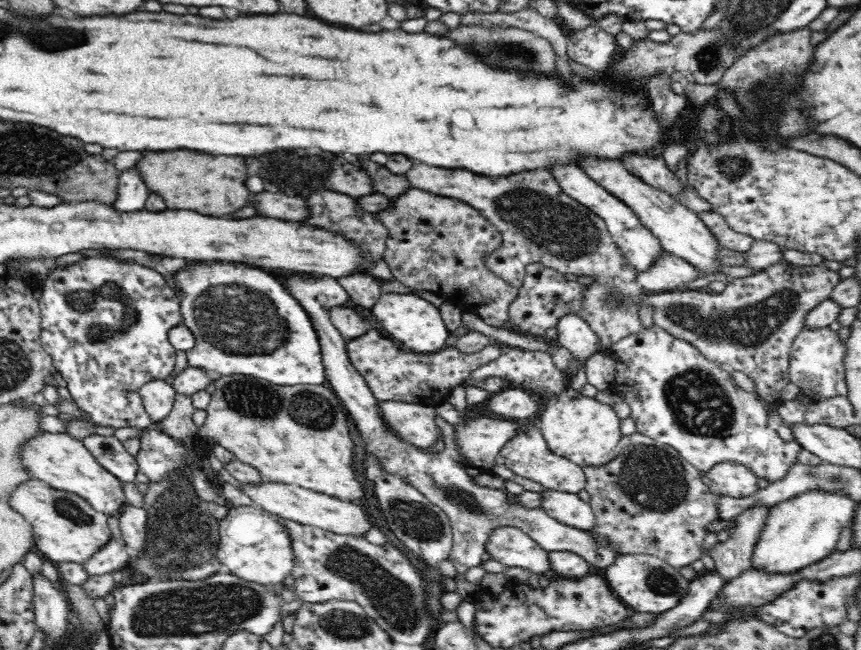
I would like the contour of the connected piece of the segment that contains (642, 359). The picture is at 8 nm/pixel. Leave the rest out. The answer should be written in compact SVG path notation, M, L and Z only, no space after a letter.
M651 326L621 338L610 348L611 357L616 361L614 381L618 386L609 389L625 398L636 431L677 448L682 458L699 471L709 471L715 464L724 461L736 461L752 469L758 478L771 483L781 479L802 452L802 445L794 438L784 440L768 428L766 404L755 393L740 388L730 376L730 368L708 359L696 344L672 336L663 328Z

